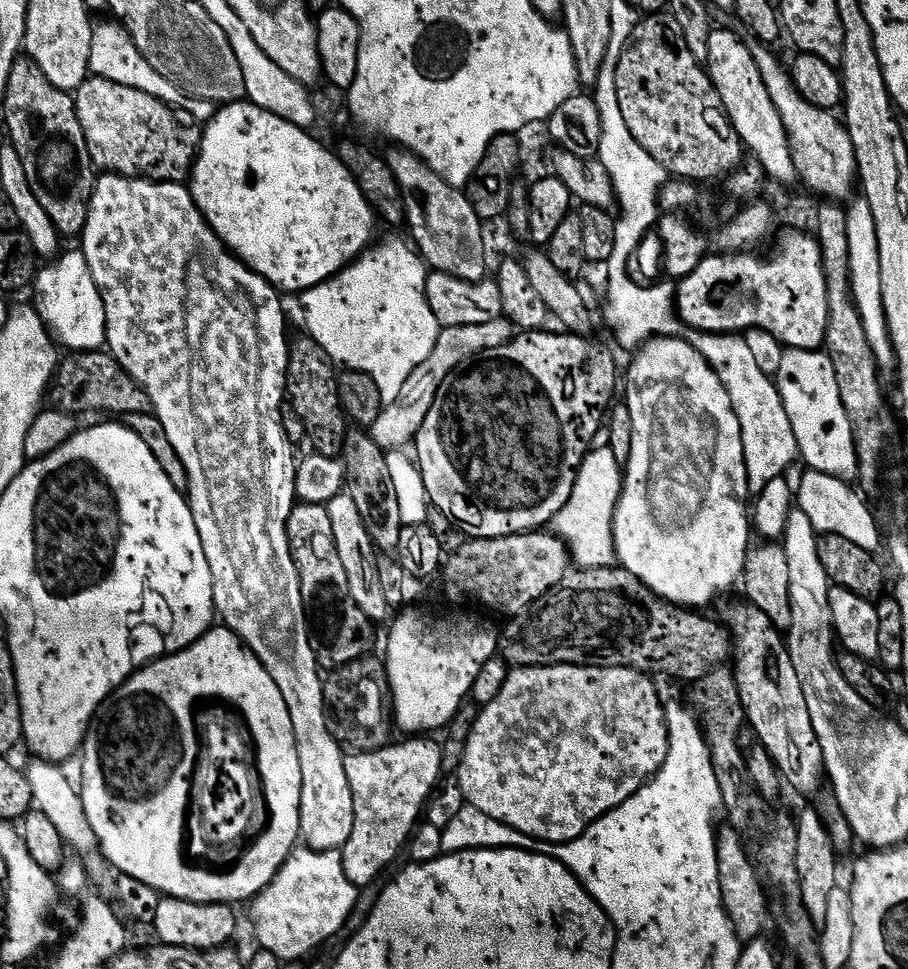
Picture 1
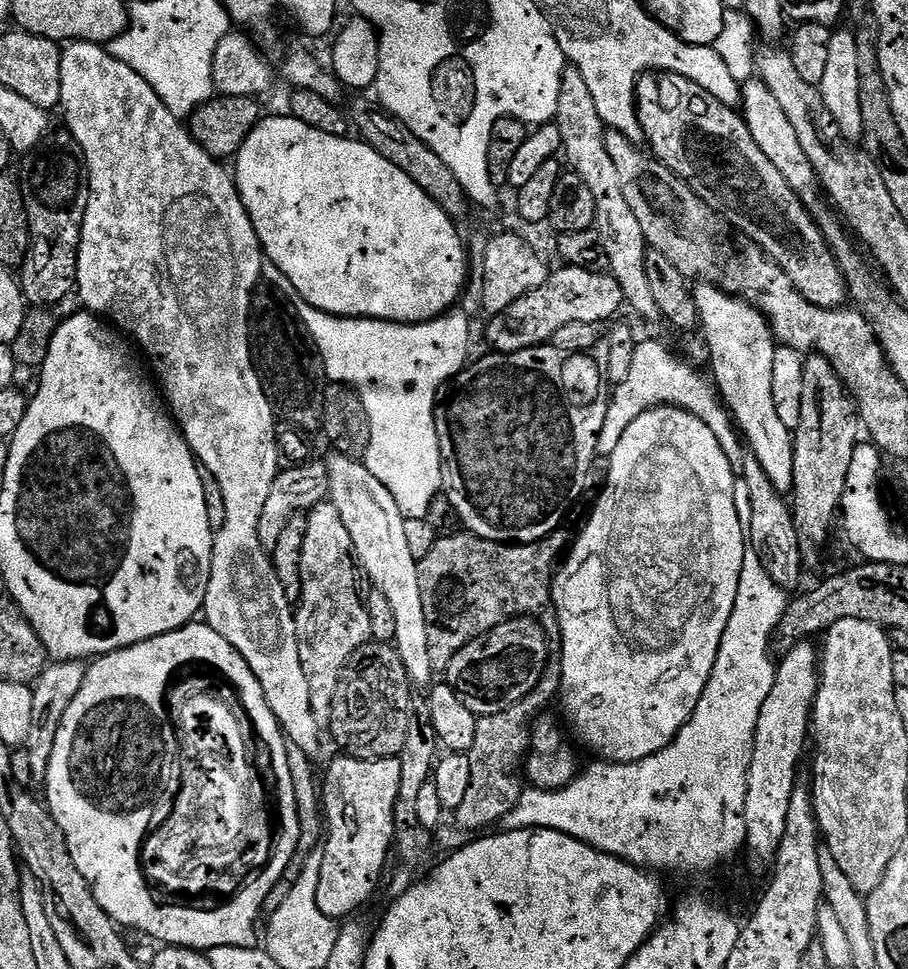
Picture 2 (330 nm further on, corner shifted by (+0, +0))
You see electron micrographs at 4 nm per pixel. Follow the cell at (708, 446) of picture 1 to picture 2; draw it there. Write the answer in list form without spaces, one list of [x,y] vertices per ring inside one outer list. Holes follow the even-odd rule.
[[[665,406],[646,410],[640,417],[635,418],[634,422],[630,422],[630,426],[626,426],[626,434],[622,434],[622,438],[618,442],[618,447],[614,449],[614,454],[607,461],[607,464],[608,485],[605,486],[604,493],[597,498],[596,509],[593,510],[592,517],[588,520],[588,525],[581,530],[580,537],[577,540],[575,537],[566,559],[559,565],[552,582],[552,607],[555,608],[556,620],[560,623],[558,639],[561,640],[558,663],[562,670],[562,678],[560,679],[560,695],[558,700],[559,703],[564,703],[564,712],[568,715],[569,722],[572,723],[573,729],[571,728],[571,731],[574,733],[574,736],[574,731],[576,731],[577,737],[575,736],[575,739],[577,741],[580,739],[590,751],[597,752],[600,755],[597,757],[603,758],[605,761],[614,764],[629,764],[630,762],[638,762],[642,758],[650,758],[654,754],[662,751],[666,746],[670,746],[672,739],[680,733],[682,726],[686,726],[686,722],[694,714],[694,710],[702,698],[702,690],[706,690],[706,682],[710,682],[712,671],[714,670],[714,662],[718,658],[718,650],[722,646],[722,634],[730,622],[730,614],[734,614],[734,602],[738,598],[738,582],[742,578],[744,549],[746,547],[746,523],[744,523],[738,514],[738,506],[734,498],[738,474],[730,466],[730,458],[726,458],[726,450],[722,450],[718,438],[714,438],[714,430],[710,430],[710,426],[706,426],[706,422],[702,422],[702,418],[698,418],[686,408]]]

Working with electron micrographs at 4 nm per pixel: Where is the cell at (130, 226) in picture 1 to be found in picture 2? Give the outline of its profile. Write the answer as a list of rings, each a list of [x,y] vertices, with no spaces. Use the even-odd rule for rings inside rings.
[[[72,42],[63,49],[62,94],[59,107],[64,108],[64,120],[68,123],[65,124],[67,131],[72,133],[72,137],[84,151],[84,162],[88,169],[88,205],[80,227],[75,291],[78,296],[80,292],[80,300],[84,303],[81,305],[87,311],[107,318],[125,337],[131,338],[133,341],[136,339],[140,343],[139,351],[141,353],[144,351],[152,359],[153,369],[151,368],[151,371],[158,381],[159,391],[162,393],[180,433],[184,435],[184,440],[190,446],[192,455],[196,457],[200,467],[210,470],[210,474],[214,474],[214,478],[218,478],[218,486],[222,486],[222,498],[226,498],[226,522],[215,533],[212,542],[212,573],[202,609],[203,619],[214,631],[222,634],[222,638],[226,638],[226,642],[230,642],[230,646],[234,646],[234,650],[238,650],[238,654],[242,654],[242,658],[250,666],[254,678],[258,678],[258,682],[266,694],[266,702],[270,706],[274,718],[283,728],[285,737],[292,744],[302,746],[302,750],[306,750],[306,754],[313,762],[319,761],[322,726],[314,718],[314,710],[310,702],[310,682],[306,682],[306,670],[302,670],[300,640],[296,637],[294,604],[293,601],[292,604],[288,601],[288,592],[284,589],[284,584],[280,581],[275,566],[272,565],[273,557],[270,555],[269,549],[262,546],[262,538],[259,537],[258,532],[258,524],[262,522],[262,506],[266,506],[270,486],[274,486],[274,478],[277,472],[281,471],[277,444],[278,417],[260,384],[257,365],[255,363],[252,365],[252,340],[248,337],[248,319],[252,316],[252,295],[255,294],[256,287],[262,284],[266,263],[260,239],[250,222],[250,214],[246,214],[246,206],[242,206],[242,198],[236,189],[233,173],[229,169],[227,172],[224,169],[227,167],[221,161],[206,154],[204,147],[194,139],[191,131],[186,127],[185,121],[181,117],[170,114],[166,102],[162,102],[162,98],[158,98],[158,94],[154,94],[150,82],[146,82],[146,78],[134,74],[134,70],[130,70],[130,66],[126,62],[118,62],[118,58],[114,58],[108,53],[107,47]]]

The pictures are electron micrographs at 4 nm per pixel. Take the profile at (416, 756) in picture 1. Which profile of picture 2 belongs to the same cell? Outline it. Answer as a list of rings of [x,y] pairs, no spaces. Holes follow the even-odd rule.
[[[347,754],[337,760],[322,776],[322,811],[326,817],[325,858],[318,883],[317,904],[337,922],[351,917],[376,892],[384,863],[396,839],[396,803],[402,782],[399,759],[360,760]]]

